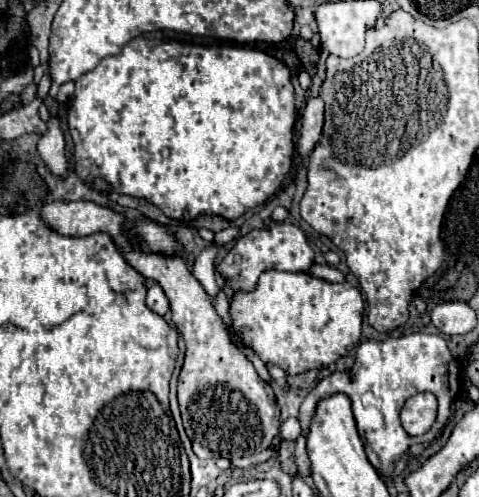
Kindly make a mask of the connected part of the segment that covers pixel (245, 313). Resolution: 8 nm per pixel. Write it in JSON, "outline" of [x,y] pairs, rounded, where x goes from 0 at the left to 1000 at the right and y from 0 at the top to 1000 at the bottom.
{"outline":[[[549,545],[537,577],[528,586],[491,586],[478,614],[486,686],[495,698],[511,694],[532,706],[532,714],[553,734],[578,734],[599,755],[628,755],[645,742],[670,742],[699,730],[708,718],[724,714],[754,682],[754,650],[758,650],[758,598],[754,590],[716,569],[687,569],[678,561],[662,561],[645,549],[591,549],[591,545]]]}

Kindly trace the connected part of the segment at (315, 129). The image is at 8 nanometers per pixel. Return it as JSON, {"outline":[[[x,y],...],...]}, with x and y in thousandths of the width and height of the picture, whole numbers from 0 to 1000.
{"outline":[[[649,195],[641,199],[637,223],[628,231],[628,260],[616,288],[624,324],[641,320],[653,296],[666,288],[670,260],[674,260],[674,203],[666,195]]]}

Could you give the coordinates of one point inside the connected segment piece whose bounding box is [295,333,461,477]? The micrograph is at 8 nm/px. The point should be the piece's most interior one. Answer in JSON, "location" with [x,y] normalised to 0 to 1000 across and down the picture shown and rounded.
{"location":[823,742]}

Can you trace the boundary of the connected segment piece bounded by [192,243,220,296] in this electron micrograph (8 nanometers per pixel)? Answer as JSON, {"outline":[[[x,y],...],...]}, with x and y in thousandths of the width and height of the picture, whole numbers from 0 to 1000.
{"outline":[[[445,489],[428,499],[407,521],[403,533],[403,553],[420,569],[430,588],[449,596],[457,584],[457,575],[449,561],[449,521],[459,495]]]}

